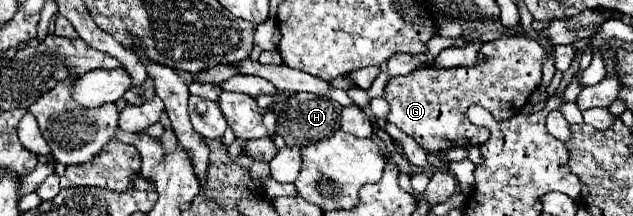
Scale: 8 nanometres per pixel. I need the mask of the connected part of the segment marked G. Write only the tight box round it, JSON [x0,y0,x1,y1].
[383,34,549,152]

